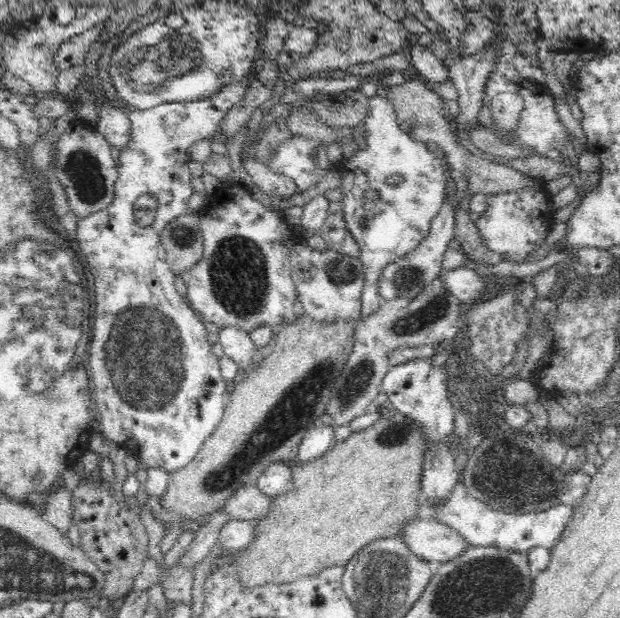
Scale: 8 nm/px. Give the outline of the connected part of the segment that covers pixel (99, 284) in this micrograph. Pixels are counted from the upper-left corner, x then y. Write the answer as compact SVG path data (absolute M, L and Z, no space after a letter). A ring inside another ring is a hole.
M256 64L245 79L227 85L209 99L162 103L146 110L127 112L129 145L119 153L121 166L117 167L113 203L78 220L76 240L71 238L71 247L77 257L85 257L78 262L84 262L90 275L93 275L93 315L90 318L95 317L95 329L88 346L86 364L101 435L109 442L122 445L148 468L163 468L167 473L185 467L218 427L226 407L224 395L227 387L219 370L219 359L211 353L208 332L199 314L177 293L177 275L166 262L160 235L168 223L188 212L188 203L194 192L189 170L189 147L201 139L212 139L229 109L237 105L251 88L258 70L259 64ZM141 195L153 195L158 201L154 221L146 227L138 226L137 219L133 218L133 205Z

